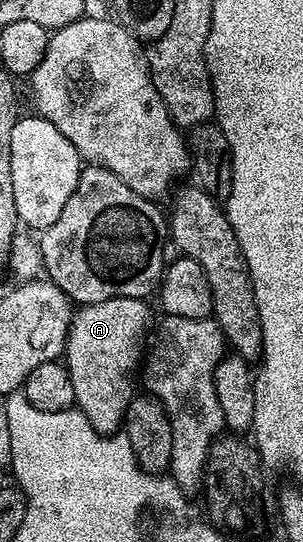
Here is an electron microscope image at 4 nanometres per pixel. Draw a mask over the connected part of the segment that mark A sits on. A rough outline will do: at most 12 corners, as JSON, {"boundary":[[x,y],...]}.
{"boundary":[[144,298],[72,313],[75,407],[119,431],[150,336]]}

